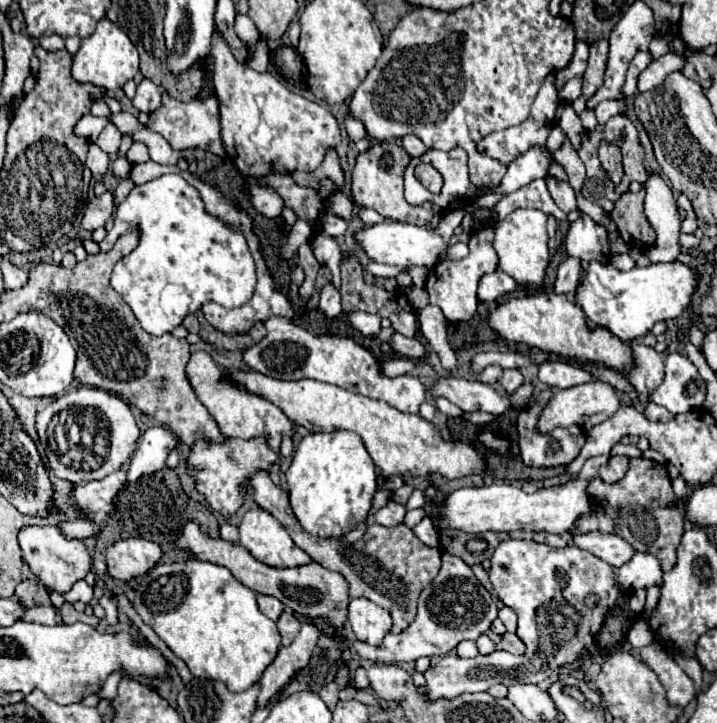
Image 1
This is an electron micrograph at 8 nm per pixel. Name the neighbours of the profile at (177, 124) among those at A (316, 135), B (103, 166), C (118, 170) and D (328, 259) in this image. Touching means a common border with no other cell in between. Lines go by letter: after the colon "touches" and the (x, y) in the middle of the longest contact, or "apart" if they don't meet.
A: touches (220, 125)
B: apart
C: apart
D: apart

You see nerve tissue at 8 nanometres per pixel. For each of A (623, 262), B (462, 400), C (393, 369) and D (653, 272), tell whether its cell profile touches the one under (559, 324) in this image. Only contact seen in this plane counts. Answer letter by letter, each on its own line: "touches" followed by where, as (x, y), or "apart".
A: apart
B: apart
C: apart
D: touches (598, 326)

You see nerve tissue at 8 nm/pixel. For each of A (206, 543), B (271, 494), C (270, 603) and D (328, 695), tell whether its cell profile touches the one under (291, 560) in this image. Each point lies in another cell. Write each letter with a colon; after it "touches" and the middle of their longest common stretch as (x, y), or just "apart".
A: touches (269, 564)
B: touches (286, 530)
C: apart
D: apart

